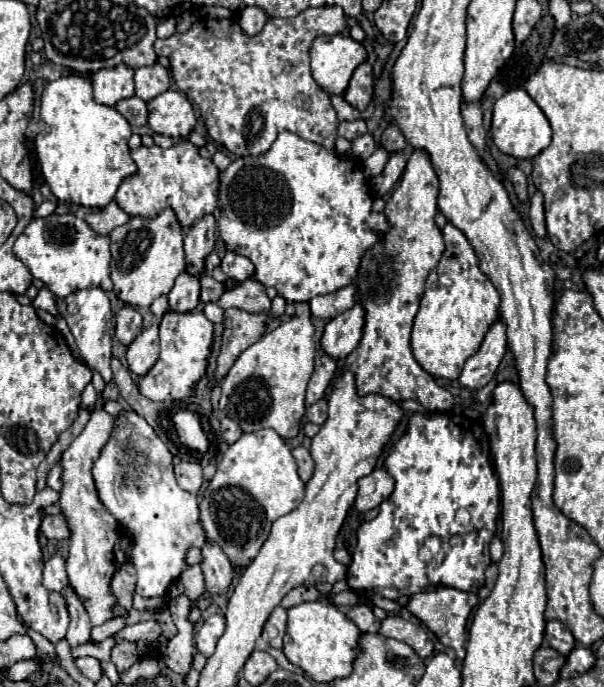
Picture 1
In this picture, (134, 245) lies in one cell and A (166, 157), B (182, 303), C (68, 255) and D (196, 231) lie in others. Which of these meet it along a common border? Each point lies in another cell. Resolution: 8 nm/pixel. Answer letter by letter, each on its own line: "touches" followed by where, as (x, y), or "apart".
A: touches (161, 211)
B: touches (174, 281)
C: touches (110, 262)
D: touches (184, 250)

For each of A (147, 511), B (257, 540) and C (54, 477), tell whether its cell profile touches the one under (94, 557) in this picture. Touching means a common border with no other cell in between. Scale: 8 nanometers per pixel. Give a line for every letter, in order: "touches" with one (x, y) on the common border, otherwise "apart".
A: touches (95, 483)
B: apart
C: touches (61, 477)

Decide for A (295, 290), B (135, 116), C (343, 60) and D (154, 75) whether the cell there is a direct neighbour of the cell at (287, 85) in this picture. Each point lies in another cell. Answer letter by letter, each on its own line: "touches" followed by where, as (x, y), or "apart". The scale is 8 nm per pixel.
A: touches (292, 133)
B: apart
C: touches (310, 64)
D: touches (171, 77)

